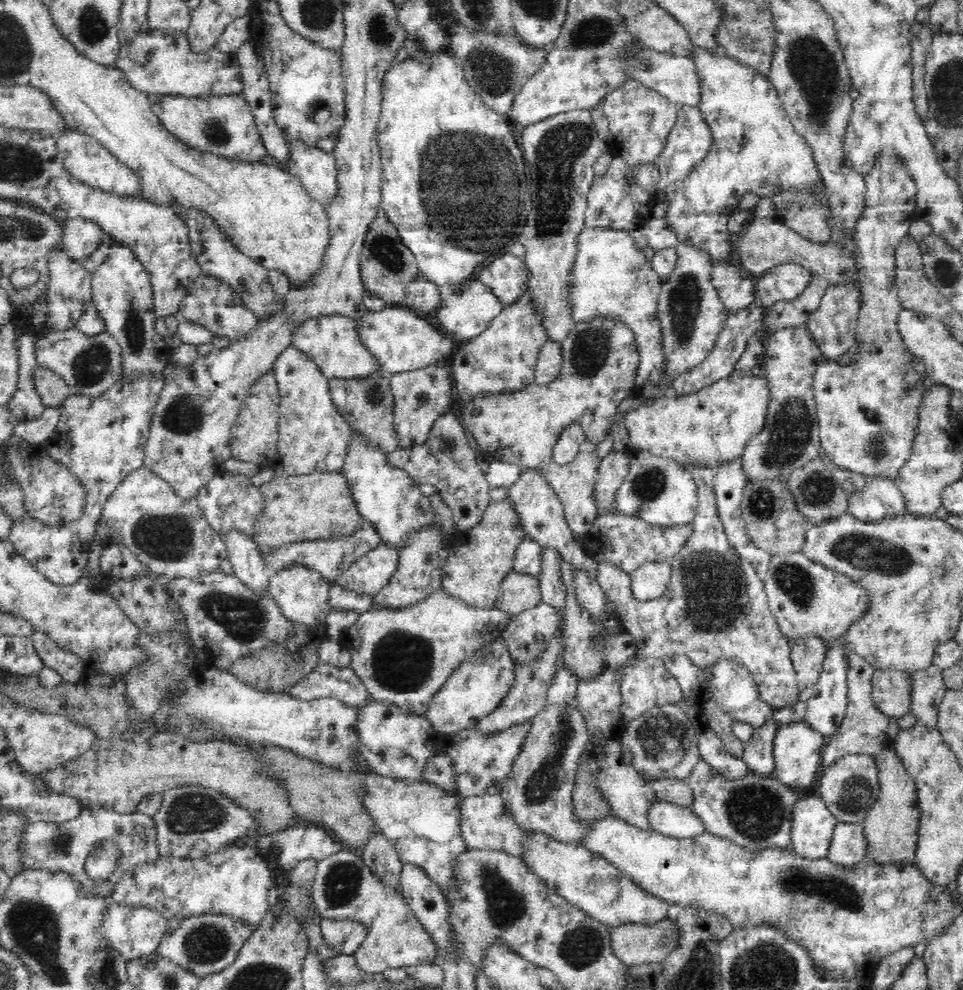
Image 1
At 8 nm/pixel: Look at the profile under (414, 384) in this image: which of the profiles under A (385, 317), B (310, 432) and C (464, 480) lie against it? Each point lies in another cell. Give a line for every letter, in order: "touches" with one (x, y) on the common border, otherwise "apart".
A: touches (419, 367)
B: apart
C: touches (428, 434)

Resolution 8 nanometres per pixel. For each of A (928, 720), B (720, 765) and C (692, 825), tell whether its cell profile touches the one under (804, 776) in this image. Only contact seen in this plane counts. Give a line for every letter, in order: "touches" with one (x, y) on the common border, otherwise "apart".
A: apart
B: apart
C: apart

